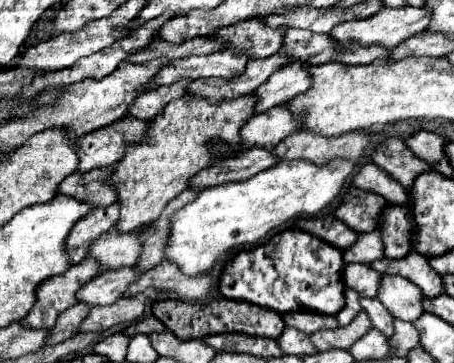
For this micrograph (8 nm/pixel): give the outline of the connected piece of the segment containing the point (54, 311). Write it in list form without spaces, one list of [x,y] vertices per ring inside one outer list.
[[[85,257],[85,261],[69,267],[65,273],[49,277],[43,283],[39,283],[35,291],[37,301],[33,309],[27,313],[27,317],[21,319],[19,323],[31,329],[51,329],[59,313],[75,305],[75,293],[79,291],[79,287],[83,287],[87,281],[95,277],[97,267],[99,265],[95,259]]]

